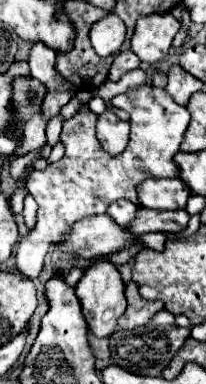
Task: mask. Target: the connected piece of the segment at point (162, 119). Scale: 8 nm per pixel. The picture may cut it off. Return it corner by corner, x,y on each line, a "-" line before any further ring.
144,85
134,89
129,89
126,93
117,95
111,100
111,103
122,110
128,111
130,114
130,141
128,147
124,149
124,153
116,155
116,157
108,157
108,153
104,153
104,149
100,149
100,141
96,139
96,121
98,115
94,115
86,105
80,107
80,111
72,117
64,121
62,127
62,135
60,141
64,145
64,157
56,163
50,163
44,171
36,171
32,169
26,177
26,187
32,193
32,197
38,203
38,215
36,215
36,225
30,231
30,235
26,235
16,249
16,267
18,271
28,277
34,279
38,277
42,263
44,263
44,255
48,253
50,247
60,245
60,241
64,241
64,233
68,233
68,229
72,229
72,225
88,215
98,215
98,213
106,213
108,205
116,199
130,199
132,203
136,203
136,185
148,177
176,177
178,169
174,165
174,155
180,149
184,131
190,123
190,113
186,107
176,105
176,101
172,101
172,97
168,97
168,93
161,88
153,85

